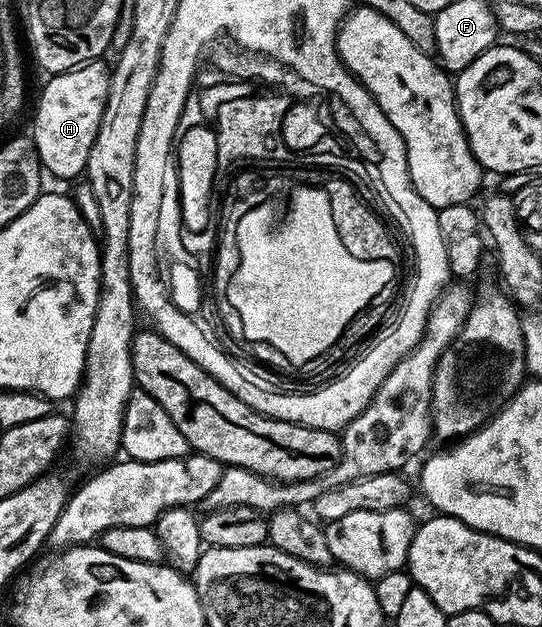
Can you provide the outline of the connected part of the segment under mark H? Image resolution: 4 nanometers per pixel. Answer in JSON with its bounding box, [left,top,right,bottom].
[30,61,112,181]

